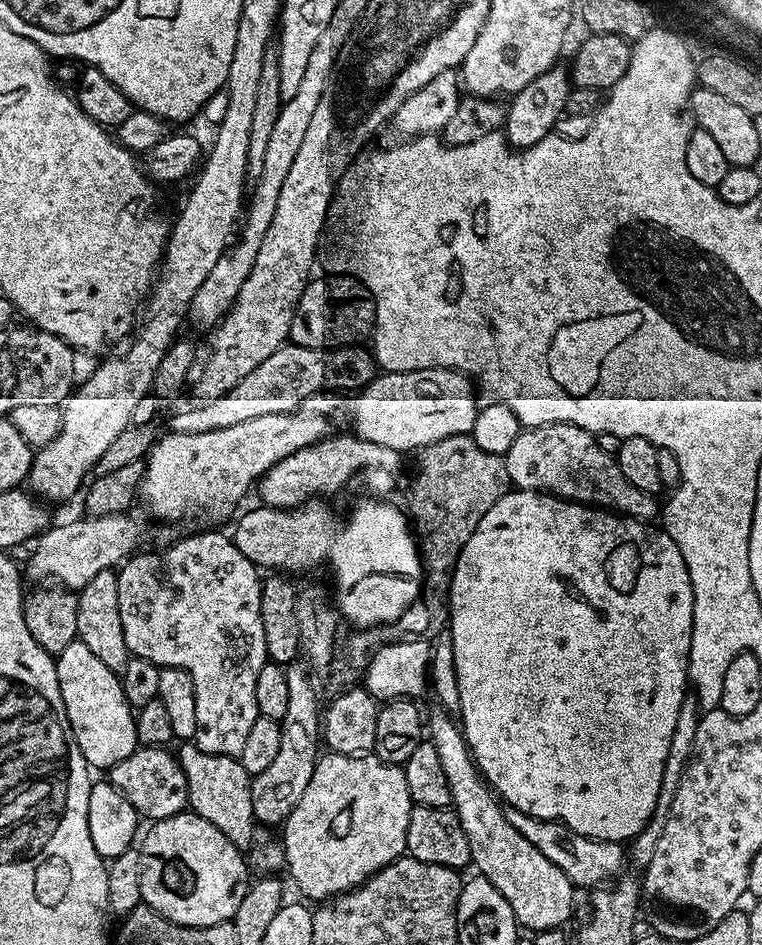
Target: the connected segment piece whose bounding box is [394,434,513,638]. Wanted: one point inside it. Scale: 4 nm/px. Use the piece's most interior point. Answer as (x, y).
(456, 481)

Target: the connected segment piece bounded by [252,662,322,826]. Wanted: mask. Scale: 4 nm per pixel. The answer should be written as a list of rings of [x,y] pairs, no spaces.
[[[300,662],[293,663],[287,674],[290,699],[284,719],[279,721],[281,745],[278,754],[266,770],[252,777],[252,801],[257,825],[283,825],[294,806],[298,806],[298,798],[302,798],[306,782],[310,782],[310,774],[314,774],[314,766],[322,752],[322,704],[316,701],[313,677]]]

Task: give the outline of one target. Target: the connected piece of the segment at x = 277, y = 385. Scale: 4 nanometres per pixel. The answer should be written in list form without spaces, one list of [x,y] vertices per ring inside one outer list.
[[[287,342],[222,397],[205,400],[197,403],[197,408],[174,413],[166,428],[178,434],[204,434],[206,430],[222,430],[225,426],[238,426],[238,422],[247,422],[250,418],[262,418],[262,414],[295,412],[315,392],[352,394],[365,388],[377,375],[375,355],[367,347],[307,348]]]

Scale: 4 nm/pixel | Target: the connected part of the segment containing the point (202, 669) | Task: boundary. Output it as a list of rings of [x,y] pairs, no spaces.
[[[208,530],[212,532],[196,532],[193,536],[188,536],[185,540],[180,540],[177,544],[172,544],[169,548],[164,548],[161,552],[144,552],[139,554],[133,554],[128,557],[119,565],[116,577],[118,578],[118,610],[122,614],[122,635],[126,638],[126,646],[129,653],[132,656],[138,658],[146,658],[151,664],[155,664],[160,668],[181,668],[186,670],[186,674],[190,674],[190,678],[194,682],[194,703],[197,710],[198,726],[196,727],[196,734],[194,737],[194,743],[197,748],[202,749],[206,754],[218,754],[219,756],[235,756],[237,758],[242,754],[242,748],[246,746],[246,740],[249,737],[250,730],[253,729],[253,725],[256,719],[260,715],[258,710],[258,698],[254,696],[254,682],[258,682],[258,674],[262,670],[264,664],[269,663],[268,651],[266,650],[266,637],[262,635],[262,594],[260,593],[260,586],[262,583],[261,573],[258,571],[257,565],[250,562],[250,558],[246,558],[246,554],[242,554],[242,550],[238,550],[235,539],[231,535],[223,536],[220,530]]]

